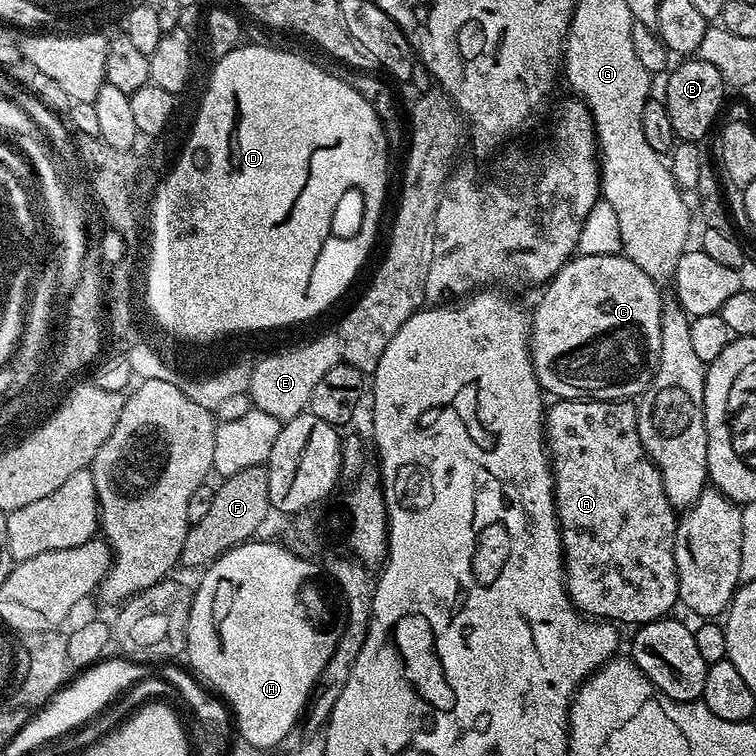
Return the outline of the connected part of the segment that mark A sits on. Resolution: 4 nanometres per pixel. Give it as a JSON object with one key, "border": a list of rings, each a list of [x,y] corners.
{"border":[[[557,399],[556,404],[547,409],[546,412],[546,443],[550,453],[550,463],[552,465],[552,483],[556,486],[556,518],[560,521],[560,537],[562,538],[562,548],[564,549],[564,587],[568,590],[568,596],[572,599],[573,604],[583,615],[589,618],[599,618],[605,622],[619,622],[621,625],[632,624],[631,626],[639,626],[641,624],[648,624],[651,620],[662,620],[669,615],[668,612],[672,607],[677,607],[680,591],[678,590],[678,574],[676,573],[676,559],[674,558],[674,542],[676,541],[676,526],[678,523],[677,509],[672,507],[672,503],[666,498],[666,490],[664,483],[660,477],[660,472],[656,469],[655,464],[648,459],[640,435],[636,429],[636,404],[632,402],[625,402],[622,400],[562,400]]]}

